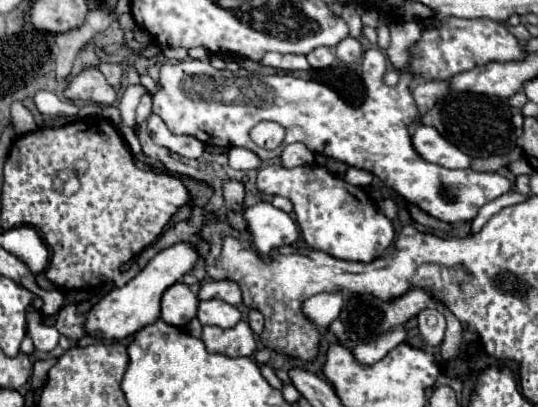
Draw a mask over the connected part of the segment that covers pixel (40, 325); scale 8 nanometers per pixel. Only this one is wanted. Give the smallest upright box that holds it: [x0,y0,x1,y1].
[27,307,59,351]

